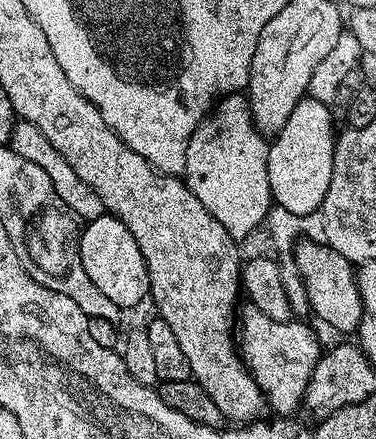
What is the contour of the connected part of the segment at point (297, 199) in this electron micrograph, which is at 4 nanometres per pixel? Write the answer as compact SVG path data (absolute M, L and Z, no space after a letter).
M308 96L295 104L291 116L287 116L287 124L269 142L267 156L267 180L273 193L272 201L278 206L287 208L298 218L307 217L320 211L323 200L327 196L327 188L331 188L331 172L333 171L333 148L335 145L335 125L328 105Z

